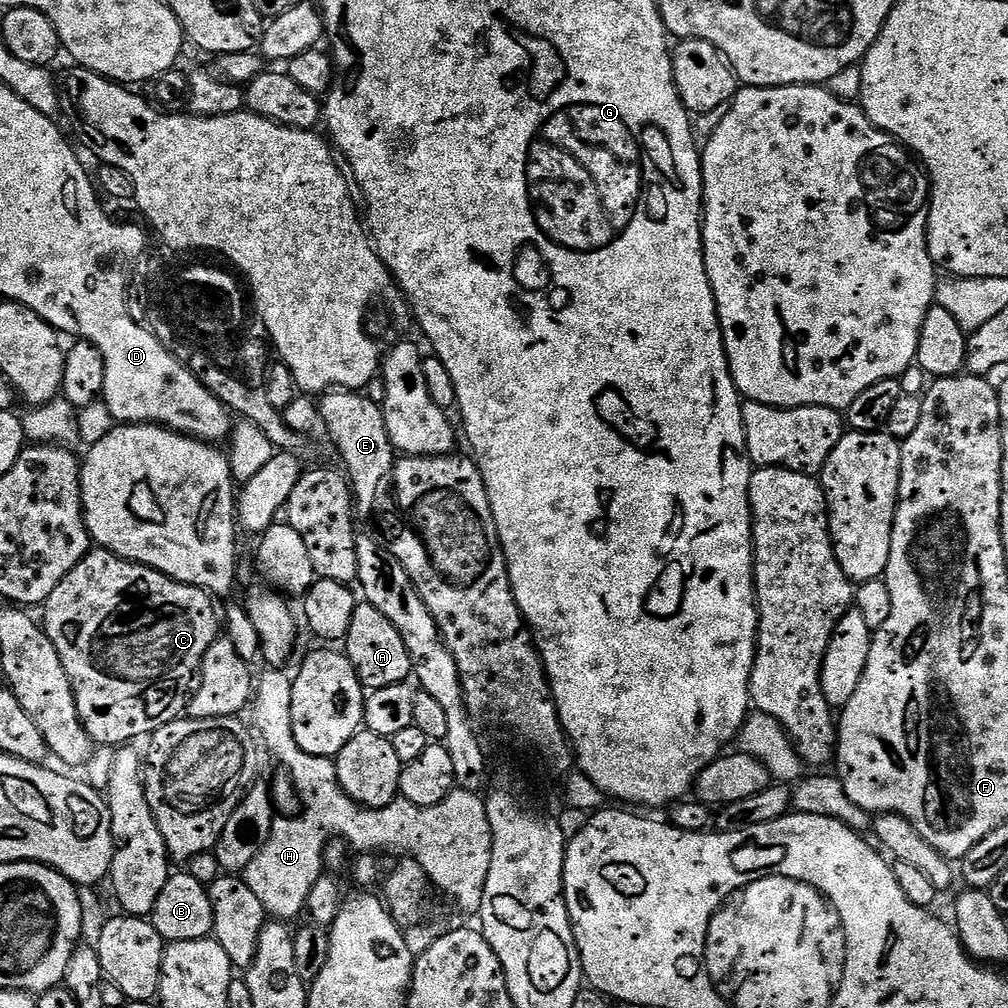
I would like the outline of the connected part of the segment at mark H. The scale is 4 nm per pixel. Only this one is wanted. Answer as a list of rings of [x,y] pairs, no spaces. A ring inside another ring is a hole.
[[[269,667],[268,672],[259,673],[254,684],[254,708],[256,704],[255,731],[259,739],[272,751],[274,759],[280,763],[279,767],[291,775],[296,786],[296,795],[300,798],[302,811],[291,818],[277,818],[272,821],[270,838],[266,846],[258,854],[254,862],[245,868],[242,879],[254,890],[258,902],[262,902],[265,913],[280,922],[292,922],[296,915],[303,913],[308,907],[310,890],[314,890],[314,882],[325,875],[324,850],[335,839],[343,840],[345,845],[357,848],[360,854],[381,854],[380,852],[401,852],[404,858],[411,858],[426,870],[428,879],[437,889],[440,888],[464,912],[479,913],[482,906],[482,894],[486,890],[486,878],[490,874],[492,861],[492,831],[486,814],[486,803],[477,793],[467,792],[455,787],[452,792],[438,806],[414,806],[414,802],[397,798],[390,802],[390,806],[381,808],[363,808],[354,798],[342,790],[336,779],[335,759],[326,756],[306,754],[298,746],[294,738],[294,726],[290,718],[292,705],[293,677],[287,676],[287,671]]]

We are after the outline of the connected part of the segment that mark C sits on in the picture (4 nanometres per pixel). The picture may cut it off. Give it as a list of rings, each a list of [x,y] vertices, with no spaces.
[[[99,546],[88,551],[82,558],[82,562],[78,562],[78,566],[74,566],[74,570],[70,570],[70,574],[66,574],[66,578],[62,578],[58,586],[54,586],[54,594],[50,594],[50,598],[42,605],[42,611],[44,611],[42,627],[47,632],[50,642],[54,642],[54,650],[58,650],[58,658],[62,658],[62,666],[72,683],[72,693],[76,696],[76,709],[80,715],[80,721],[90,734],[93,745],[124,746],[129,742],[136,742],[132,740],[138,739],[139,736],[151,737],[152,733],[157,732],[162,726],[181,719],[185,715],[188,702],[192,699],[193,691],[200,679],[200,663],[206,658],[206,650],[210,650],[210,646],[222,632],[222,616],[219,611],[216,613],[215,603],[217,604],[217,601],[203,588],[195,588],[189,584],[171,580],[169,576],[158,570],[147,568],[144,564],[136,564],[132,560],[123,560],[107,548]]]

